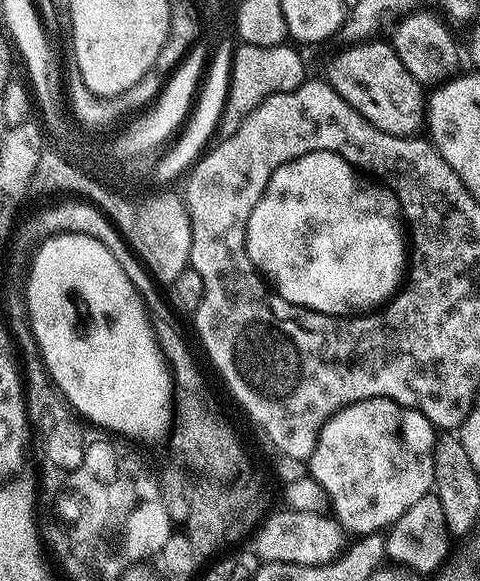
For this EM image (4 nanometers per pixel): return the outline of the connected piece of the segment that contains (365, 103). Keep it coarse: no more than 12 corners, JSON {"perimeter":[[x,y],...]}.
{"perimeter":[[390,43],[336,54],[325,79],[377,130],[425,128],[424,85]]}

